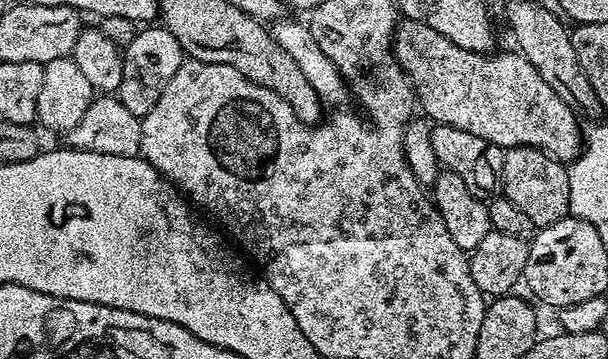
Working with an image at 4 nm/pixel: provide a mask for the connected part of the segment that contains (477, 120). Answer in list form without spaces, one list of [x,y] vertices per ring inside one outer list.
[[[403,19],[394,29],[394,56],[398,65],[410,81],[416,97],[416,104],[422,108],[434,124],[456,126],[456,130],[468,130],[468,134],[480,134],[480,138],[488,138],[488,142],[496,142],[503,150],[516,146],[532,146],[547,152],[552,158],[569,162],[582,153],[583,125],[578,124],[579,117],[574,109],[559,98],[552,86],[536,74],[536,66],[528,62],[517,50],[487,54],[464,50],[464,46],[456,46],[456,42],[448,42],[444,34],[436,34],[432,26],[424,26],[415,20]]]

